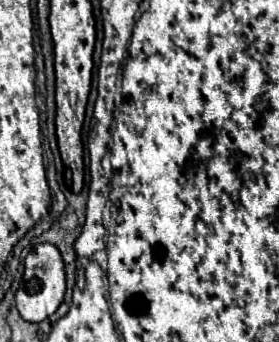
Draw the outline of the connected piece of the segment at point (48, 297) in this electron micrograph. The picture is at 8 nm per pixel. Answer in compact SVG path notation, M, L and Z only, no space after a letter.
M38 244L26 256L26 270L24 270L24 284L16 292L16 308L28 322L42 322L44 318L52 316L64 300L66 292L66 272L64 260L54 244Z

